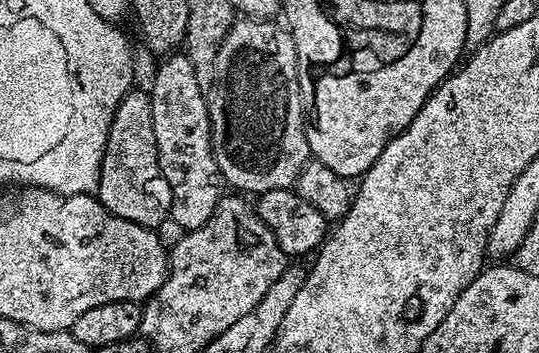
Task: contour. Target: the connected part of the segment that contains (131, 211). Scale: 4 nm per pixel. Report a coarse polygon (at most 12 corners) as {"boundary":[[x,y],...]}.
{"boundary":[[126,92],[113,114],[97,199],[158,229],[171,215],[153,106]]}

